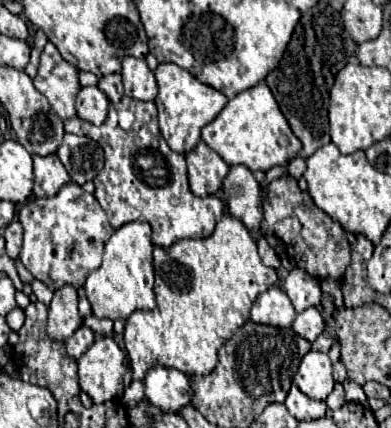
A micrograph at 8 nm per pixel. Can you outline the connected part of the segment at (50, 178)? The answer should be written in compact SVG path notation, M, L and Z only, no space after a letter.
M57 154L33 156L33 162L35 162L33 194L37 198L55 196L55 192L59 192L59 188L63 188L63 184L71 182L71 178L69 178L65 166L61 164L61 160L57 158Z

